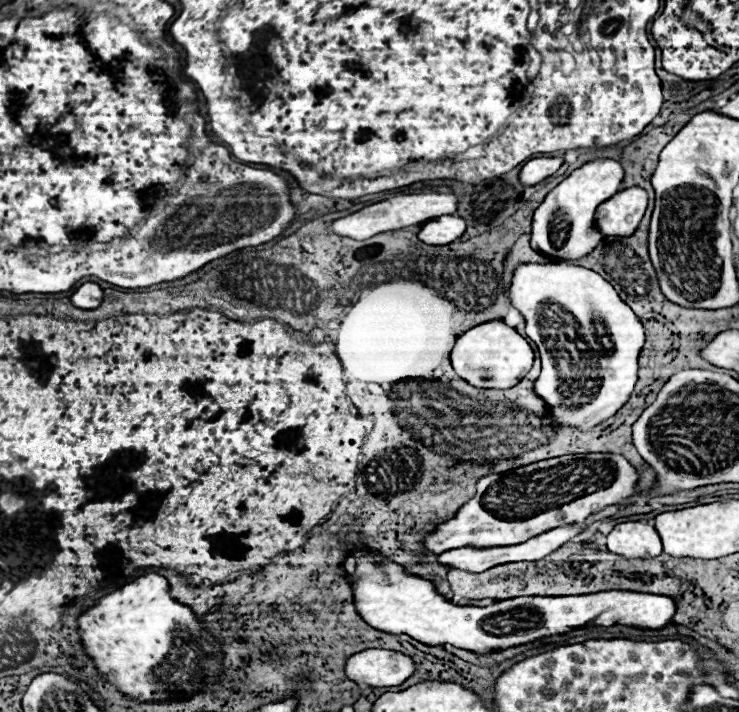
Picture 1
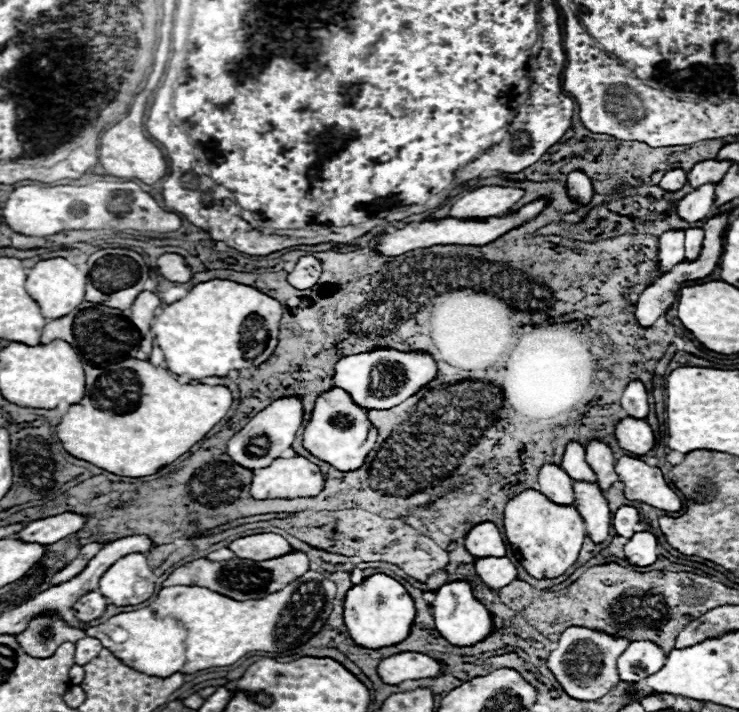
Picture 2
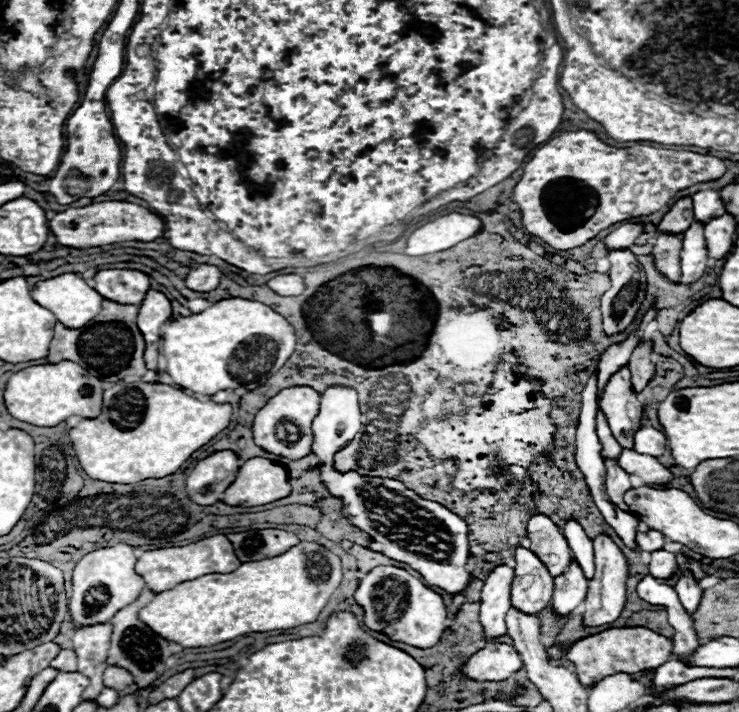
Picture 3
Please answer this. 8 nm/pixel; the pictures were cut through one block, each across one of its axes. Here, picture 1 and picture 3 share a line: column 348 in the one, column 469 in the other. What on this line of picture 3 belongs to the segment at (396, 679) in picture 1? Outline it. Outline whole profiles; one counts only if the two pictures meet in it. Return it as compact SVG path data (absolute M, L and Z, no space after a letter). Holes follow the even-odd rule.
M490 644L472 654L462 672L472 680L506 680L522 668L520 656L508 644Z

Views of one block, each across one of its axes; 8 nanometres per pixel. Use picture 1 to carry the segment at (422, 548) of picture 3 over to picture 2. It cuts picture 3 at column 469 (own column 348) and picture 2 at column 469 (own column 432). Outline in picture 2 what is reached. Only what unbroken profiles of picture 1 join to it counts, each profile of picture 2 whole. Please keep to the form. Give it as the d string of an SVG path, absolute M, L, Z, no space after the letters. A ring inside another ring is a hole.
M450 582L444 584L436 592L436 600L432 604L432 616L436 622L436 630L456 646L472 646L482 642L492 632L492 616L486 606L472 596L472 588L468 582Z

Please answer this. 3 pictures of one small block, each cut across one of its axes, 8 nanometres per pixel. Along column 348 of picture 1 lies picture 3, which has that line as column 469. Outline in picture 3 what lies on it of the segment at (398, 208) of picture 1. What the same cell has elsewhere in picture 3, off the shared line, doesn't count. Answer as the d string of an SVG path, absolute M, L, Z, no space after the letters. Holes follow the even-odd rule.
M458 212L440 216L434 222L424 224L410 234L404 254L424 256L424 254L452 248L458 242L472 238L476 232L480 232L480 228L482 222L476 216L458 214Z

